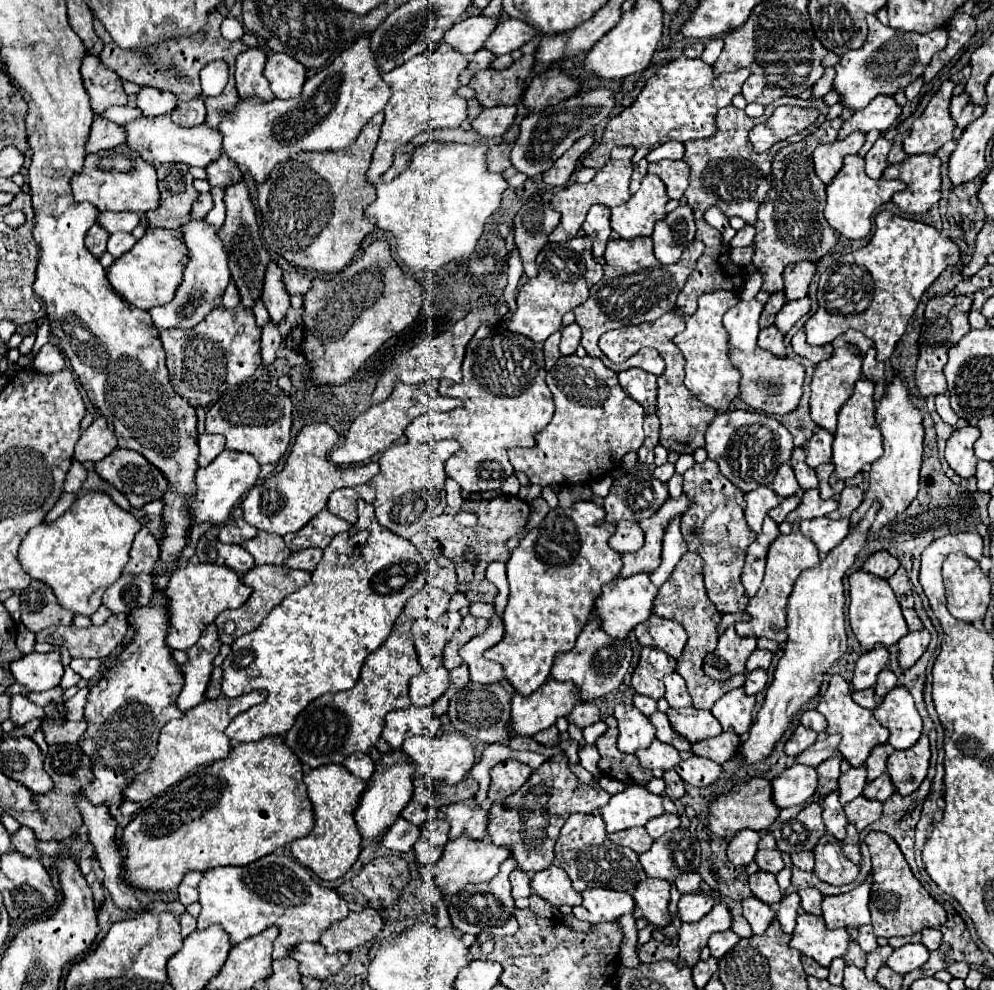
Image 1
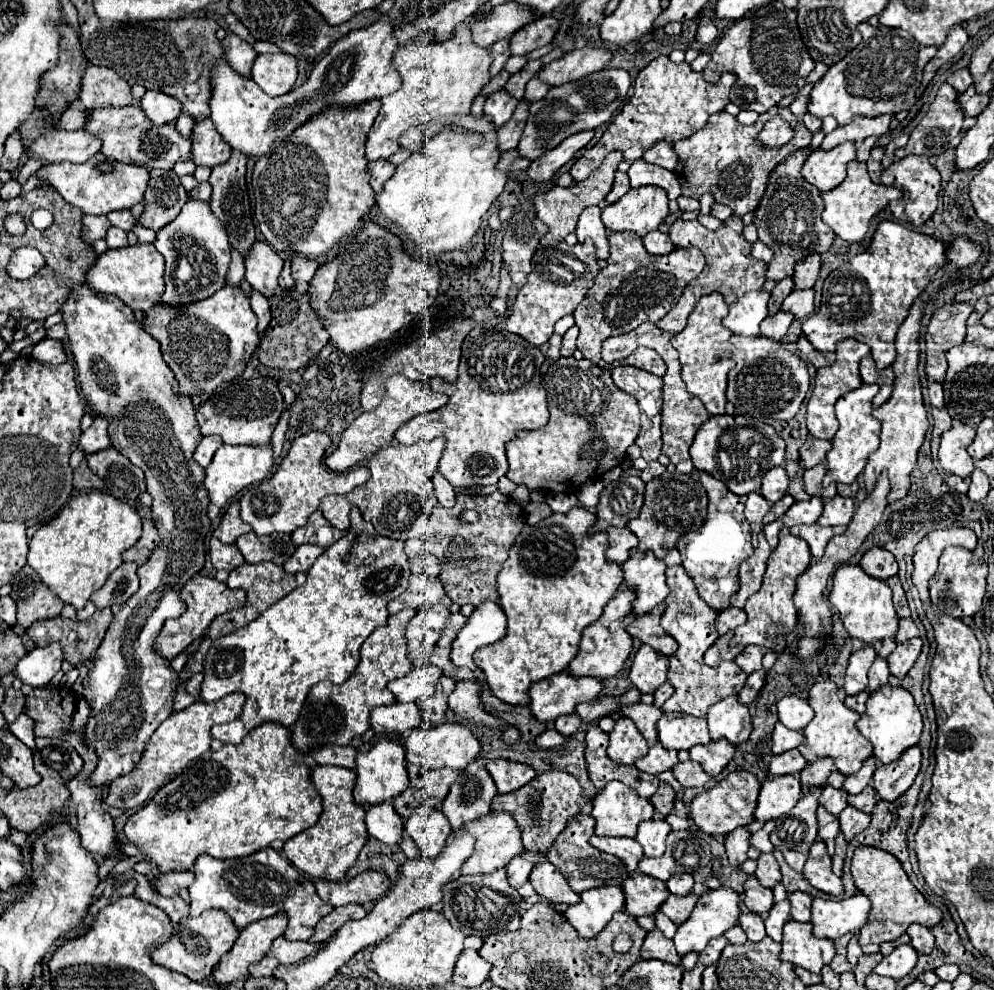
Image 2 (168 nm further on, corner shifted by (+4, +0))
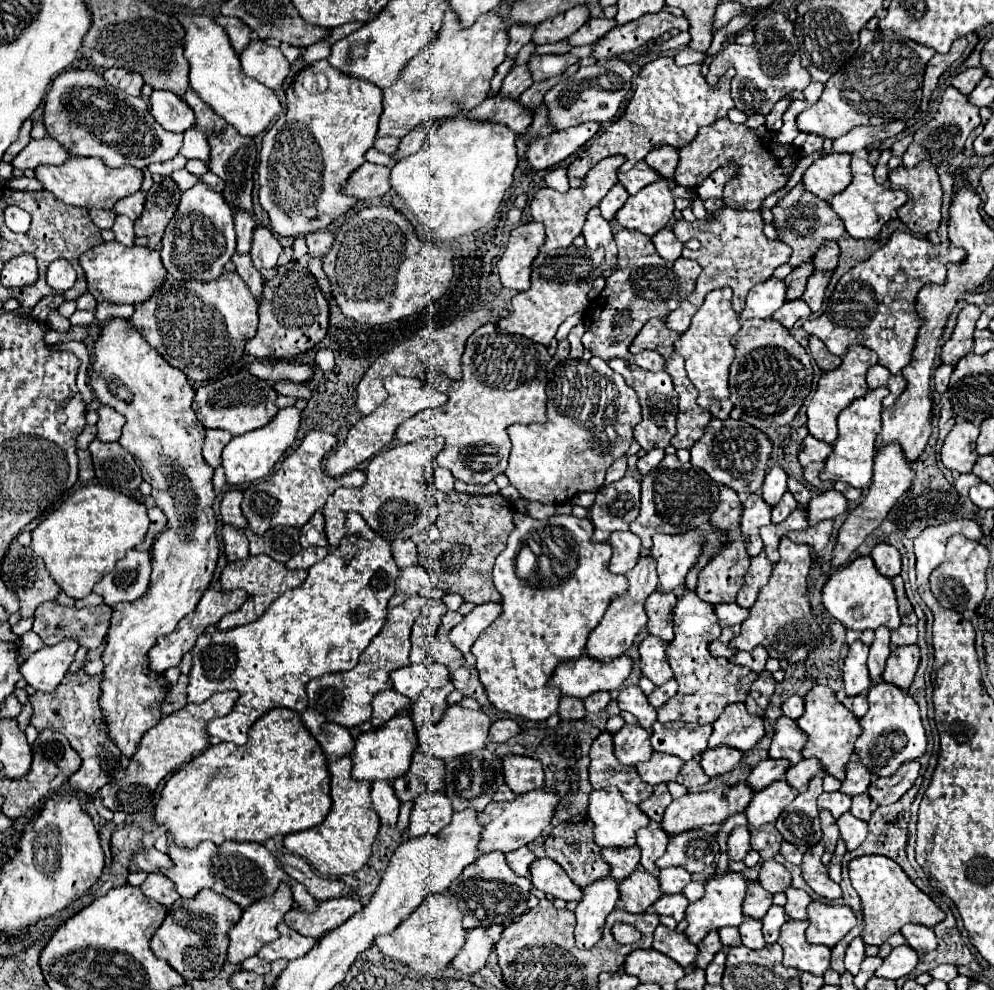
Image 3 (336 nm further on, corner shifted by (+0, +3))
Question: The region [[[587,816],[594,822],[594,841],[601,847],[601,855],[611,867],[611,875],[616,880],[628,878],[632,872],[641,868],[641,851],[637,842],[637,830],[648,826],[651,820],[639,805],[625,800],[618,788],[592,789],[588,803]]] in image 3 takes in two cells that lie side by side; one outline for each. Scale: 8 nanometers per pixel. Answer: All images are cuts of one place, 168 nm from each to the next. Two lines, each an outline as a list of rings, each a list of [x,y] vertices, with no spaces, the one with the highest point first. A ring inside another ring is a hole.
[[[618,788],[592,789],[588,803],[587,816],[594,822],[594,841],[599,847],[628,847],[637,842],[637,830],[648,826],[651,820],[639,805],[625,800]]]
[[[639,846],[601,847],[601,855],[611,867],[611,875],[616,880],[628,878],[632,872],[641,868]]]

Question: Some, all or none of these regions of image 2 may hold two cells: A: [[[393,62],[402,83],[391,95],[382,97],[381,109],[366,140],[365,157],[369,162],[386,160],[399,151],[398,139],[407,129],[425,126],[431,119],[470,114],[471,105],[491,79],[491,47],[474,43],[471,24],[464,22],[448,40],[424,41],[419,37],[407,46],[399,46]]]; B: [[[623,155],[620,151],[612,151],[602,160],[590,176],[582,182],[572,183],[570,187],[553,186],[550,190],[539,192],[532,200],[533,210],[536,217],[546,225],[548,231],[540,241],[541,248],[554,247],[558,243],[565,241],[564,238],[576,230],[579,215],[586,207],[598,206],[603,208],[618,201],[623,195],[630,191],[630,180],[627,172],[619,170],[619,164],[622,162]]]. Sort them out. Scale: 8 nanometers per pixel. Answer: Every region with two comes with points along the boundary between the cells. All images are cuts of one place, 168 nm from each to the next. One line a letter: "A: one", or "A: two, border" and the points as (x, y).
A: one
B: two, border (618, 169), (614, 173), (611, 188), (604, 199), (605, 205)

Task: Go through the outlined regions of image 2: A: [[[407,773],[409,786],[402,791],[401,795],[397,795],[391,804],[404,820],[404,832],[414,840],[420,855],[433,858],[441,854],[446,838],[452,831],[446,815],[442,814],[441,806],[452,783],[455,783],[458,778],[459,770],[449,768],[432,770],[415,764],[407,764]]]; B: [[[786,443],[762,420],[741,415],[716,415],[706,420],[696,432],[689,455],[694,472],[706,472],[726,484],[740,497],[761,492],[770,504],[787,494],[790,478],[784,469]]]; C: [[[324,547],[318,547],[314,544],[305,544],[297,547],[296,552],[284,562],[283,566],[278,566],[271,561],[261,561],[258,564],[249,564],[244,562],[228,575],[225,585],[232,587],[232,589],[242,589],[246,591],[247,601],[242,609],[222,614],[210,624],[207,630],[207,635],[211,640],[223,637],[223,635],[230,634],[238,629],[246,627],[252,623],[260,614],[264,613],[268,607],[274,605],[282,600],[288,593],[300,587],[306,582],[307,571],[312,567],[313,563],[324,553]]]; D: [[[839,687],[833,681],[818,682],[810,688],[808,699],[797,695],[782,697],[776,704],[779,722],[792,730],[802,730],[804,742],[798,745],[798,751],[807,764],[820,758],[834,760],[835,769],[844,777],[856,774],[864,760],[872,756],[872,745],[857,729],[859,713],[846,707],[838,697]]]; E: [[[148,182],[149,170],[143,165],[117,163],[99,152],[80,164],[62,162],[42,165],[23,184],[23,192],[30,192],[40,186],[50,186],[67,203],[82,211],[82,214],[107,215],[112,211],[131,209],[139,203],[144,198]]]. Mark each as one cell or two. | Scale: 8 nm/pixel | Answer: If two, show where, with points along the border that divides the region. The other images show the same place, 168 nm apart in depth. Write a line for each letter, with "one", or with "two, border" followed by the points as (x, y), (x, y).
A: two, border (440, 808), (429, 804), (422, 804), (404, 820)
B: two, border (783, 465), (773, 466), (763, 476), (760, 484), (761, 491)
C: two, border (283, 566), (287, 572), (306, 572)
D: two, border (807, 699), (813, 711), (813, 717), (800, 729)
E: one

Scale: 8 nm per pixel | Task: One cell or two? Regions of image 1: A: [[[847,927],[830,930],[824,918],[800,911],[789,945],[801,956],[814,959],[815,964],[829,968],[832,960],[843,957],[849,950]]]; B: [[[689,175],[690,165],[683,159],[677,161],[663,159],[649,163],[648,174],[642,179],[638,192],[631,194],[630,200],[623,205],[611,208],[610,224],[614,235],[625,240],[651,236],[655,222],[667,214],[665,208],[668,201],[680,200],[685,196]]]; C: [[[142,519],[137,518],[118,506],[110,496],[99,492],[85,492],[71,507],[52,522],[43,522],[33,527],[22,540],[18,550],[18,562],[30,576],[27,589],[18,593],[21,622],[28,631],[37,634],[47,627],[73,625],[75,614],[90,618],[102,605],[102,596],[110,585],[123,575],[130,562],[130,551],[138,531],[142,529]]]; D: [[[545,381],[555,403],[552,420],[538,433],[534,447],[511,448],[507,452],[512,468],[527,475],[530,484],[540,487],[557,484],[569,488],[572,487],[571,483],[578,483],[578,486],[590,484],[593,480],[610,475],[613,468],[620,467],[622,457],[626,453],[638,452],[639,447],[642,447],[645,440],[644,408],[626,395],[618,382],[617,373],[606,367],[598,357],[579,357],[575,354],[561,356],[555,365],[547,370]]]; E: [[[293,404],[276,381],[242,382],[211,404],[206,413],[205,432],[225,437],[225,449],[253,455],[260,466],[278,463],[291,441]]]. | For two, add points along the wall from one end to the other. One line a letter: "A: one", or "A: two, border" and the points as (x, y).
A: one
B: two, border (648, 174), (655, 174), (663, 183), (669, 199)
C: two, border (31, 579), (35, 578), (45, 582), (51, 589), (57, 602), (62, 607), (75, 613)
D: one
E: one

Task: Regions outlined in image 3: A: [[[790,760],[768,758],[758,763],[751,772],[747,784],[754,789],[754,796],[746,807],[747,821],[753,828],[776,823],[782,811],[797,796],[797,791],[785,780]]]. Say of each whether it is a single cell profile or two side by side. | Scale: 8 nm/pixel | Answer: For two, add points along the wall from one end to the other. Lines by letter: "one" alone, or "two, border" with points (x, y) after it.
A: two, border (784, 779), (776, 779), (755, 792)

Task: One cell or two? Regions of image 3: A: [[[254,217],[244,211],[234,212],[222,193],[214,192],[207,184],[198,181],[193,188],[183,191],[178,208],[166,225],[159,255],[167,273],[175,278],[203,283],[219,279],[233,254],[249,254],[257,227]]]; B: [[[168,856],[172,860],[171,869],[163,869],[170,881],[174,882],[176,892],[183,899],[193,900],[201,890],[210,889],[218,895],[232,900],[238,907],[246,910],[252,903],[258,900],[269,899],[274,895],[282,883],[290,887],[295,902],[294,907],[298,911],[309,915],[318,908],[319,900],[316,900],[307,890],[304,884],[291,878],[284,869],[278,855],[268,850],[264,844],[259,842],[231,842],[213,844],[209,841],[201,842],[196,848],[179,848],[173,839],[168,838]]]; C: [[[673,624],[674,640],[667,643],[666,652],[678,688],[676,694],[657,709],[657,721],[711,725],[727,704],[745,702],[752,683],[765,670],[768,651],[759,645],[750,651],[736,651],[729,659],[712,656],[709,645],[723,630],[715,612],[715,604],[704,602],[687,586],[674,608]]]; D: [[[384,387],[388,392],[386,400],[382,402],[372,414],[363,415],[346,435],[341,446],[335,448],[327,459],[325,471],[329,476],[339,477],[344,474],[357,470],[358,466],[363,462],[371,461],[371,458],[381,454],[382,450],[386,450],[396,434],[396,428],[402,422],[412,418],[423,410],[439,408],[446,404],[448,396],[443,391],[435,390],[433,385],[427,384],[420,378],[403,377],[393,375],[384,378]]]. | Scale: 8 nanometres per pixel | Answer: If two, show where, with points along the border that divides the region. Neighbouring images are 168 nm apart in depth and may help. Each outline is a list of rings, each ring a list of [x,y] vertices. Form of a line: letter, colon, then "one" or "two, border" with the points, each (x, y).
A: two, border (234, 212), (232, 218), (236, 252)
B: one
C: two, border (728, 661), (743, 666), (758, 673)
D: one

